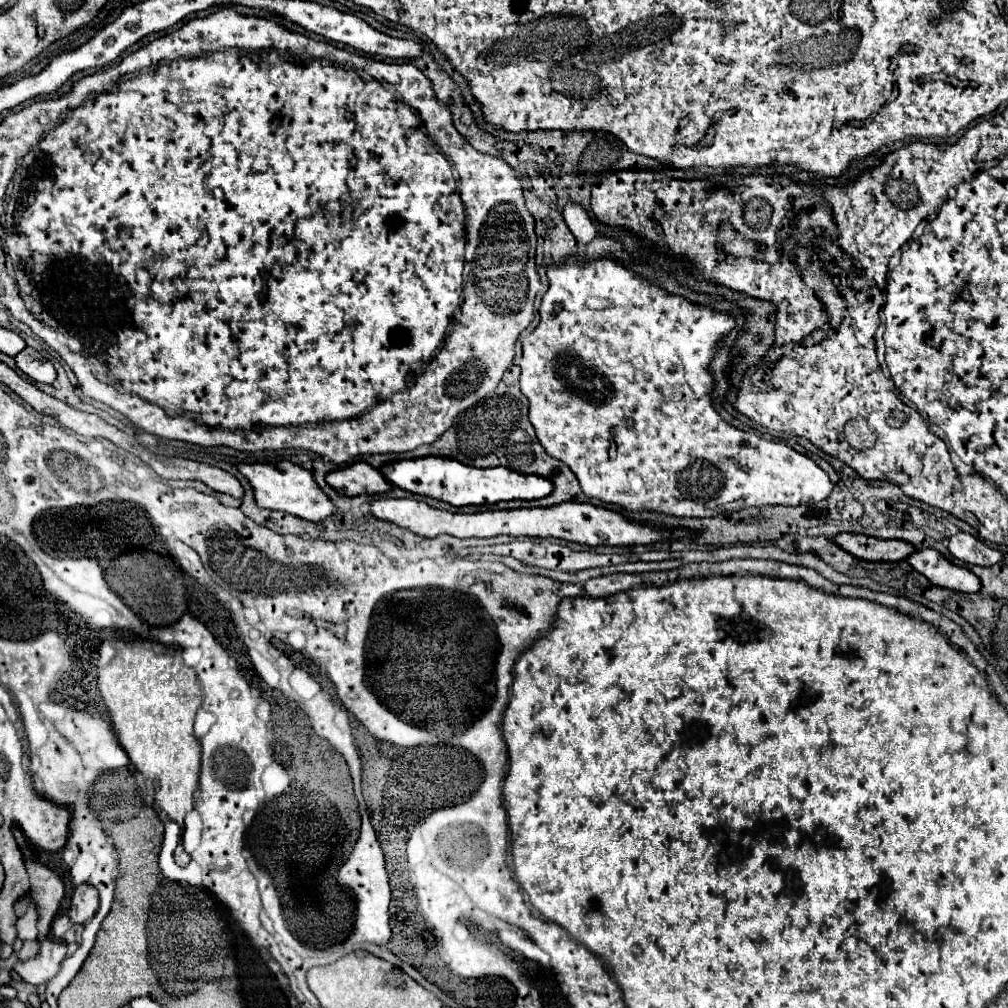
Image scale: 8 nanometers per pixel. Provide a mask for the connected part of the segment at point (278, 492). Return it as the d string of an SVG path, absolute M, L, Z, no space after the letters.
M289 460L237 464L237 468L251 482L255 500L261 508L281 510L281 512L293 514L293 516L309 520L309 522L321 522L325 518L333 516L337 510L335 504L331 502L331 498L319 488L313 474Z

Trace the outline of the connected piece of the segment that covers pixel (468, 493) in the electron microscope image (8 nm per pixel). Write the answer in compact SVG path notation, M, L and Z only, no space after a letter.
M425 456L413 460L397 460L385 464L381 474L403 490L409 490L419 496L437 498L449 502L451 506L469 506L469 504L497 504L503 500L539 500L553 492L551 480L545 480L537 474L519 474L507 468L473 468L465 466L457 460L449 460L443 456Z

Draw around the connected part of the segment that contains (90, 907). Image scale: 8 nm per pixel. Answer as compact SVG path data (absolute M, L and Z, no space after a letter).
M79 884L73 890L69 918L73 924L85 924L99 908L99 894L91 884Z

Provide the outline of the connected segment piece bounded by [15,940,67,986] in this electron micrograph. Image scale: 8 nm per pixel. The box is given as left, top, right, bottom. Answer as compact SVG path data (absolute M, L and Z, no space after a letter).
M45 940L41 942L41 950L35 958L15 964L15 972L29 984L35 986L47 984L47 980L51 980L59 972L65 956L67 956L67 946L63 942Z

